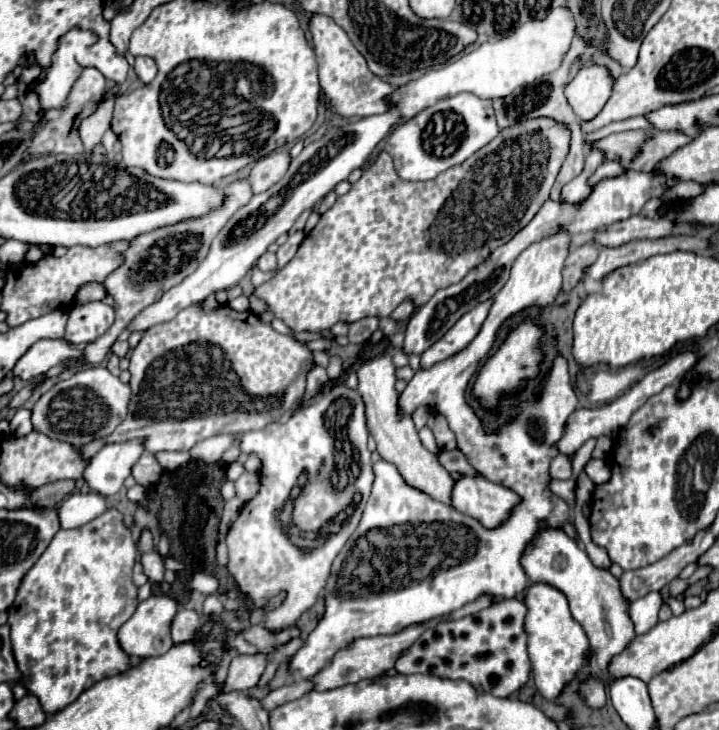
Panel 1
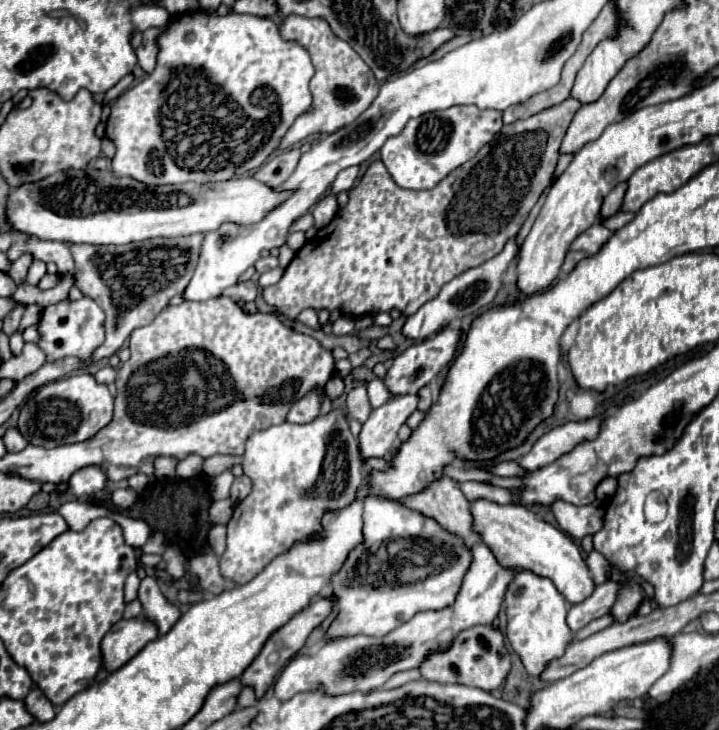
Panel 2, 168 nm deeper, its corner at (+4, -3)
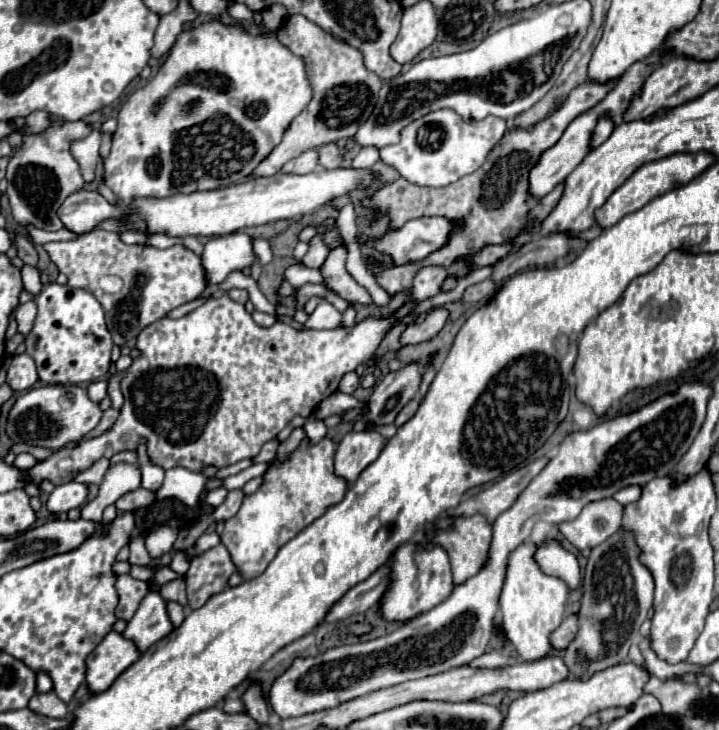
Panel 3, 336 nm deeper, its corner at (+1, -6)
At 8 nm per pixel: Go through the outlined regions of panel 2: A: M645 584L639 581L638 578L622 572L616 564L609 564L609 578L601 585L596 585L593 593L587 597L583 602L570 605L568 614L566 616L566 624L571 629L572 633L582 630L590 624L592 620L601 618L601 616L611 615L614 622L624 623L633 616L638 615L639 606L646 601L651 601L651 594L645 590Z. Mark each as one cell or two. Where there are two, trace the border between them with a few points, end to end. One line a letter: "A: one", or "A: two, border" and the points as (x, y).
A: two, border (608, 580), (612, 579), (619, 585), (616, 598), (607, 611), (608, 614)

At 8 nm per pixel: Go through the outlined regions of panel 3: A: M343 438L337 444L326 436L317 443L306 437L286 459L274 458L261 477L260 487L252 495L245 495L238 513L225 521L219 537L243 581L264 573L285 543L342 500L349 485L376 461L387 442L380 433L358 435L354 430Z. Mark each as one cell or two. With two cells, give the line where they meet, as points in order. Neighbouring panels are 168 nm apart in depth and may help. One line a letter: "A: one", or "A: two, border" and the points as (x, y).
A: two, border (337, 444), (333, 458), (334, 471), (349, 484)

